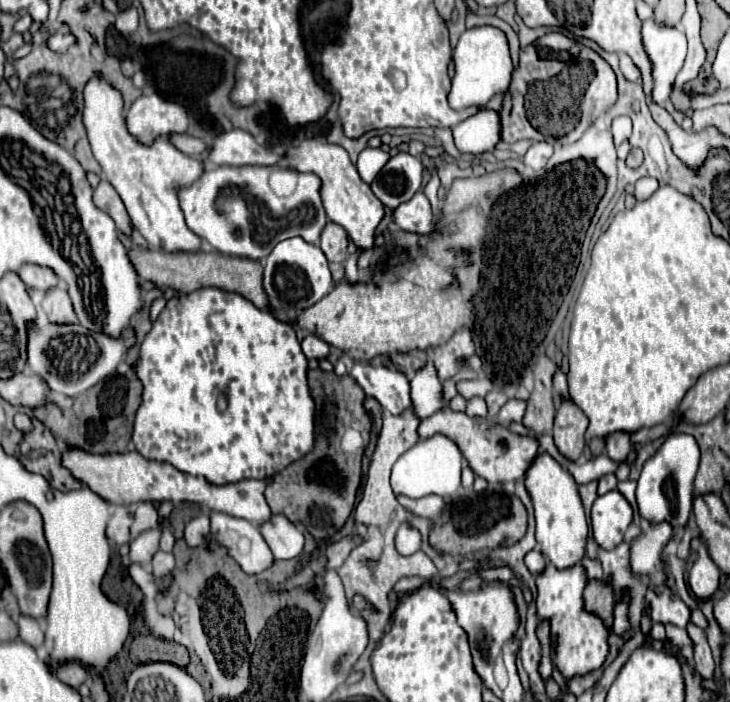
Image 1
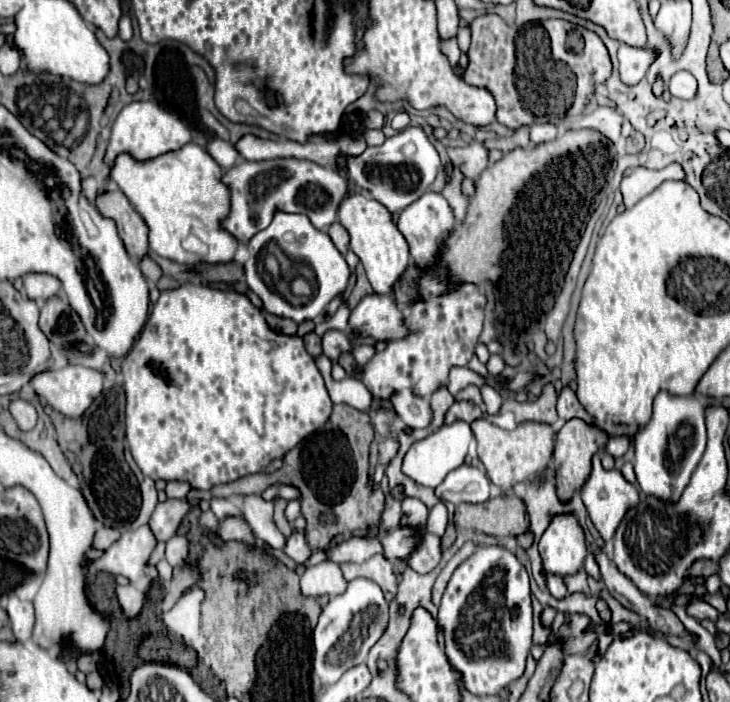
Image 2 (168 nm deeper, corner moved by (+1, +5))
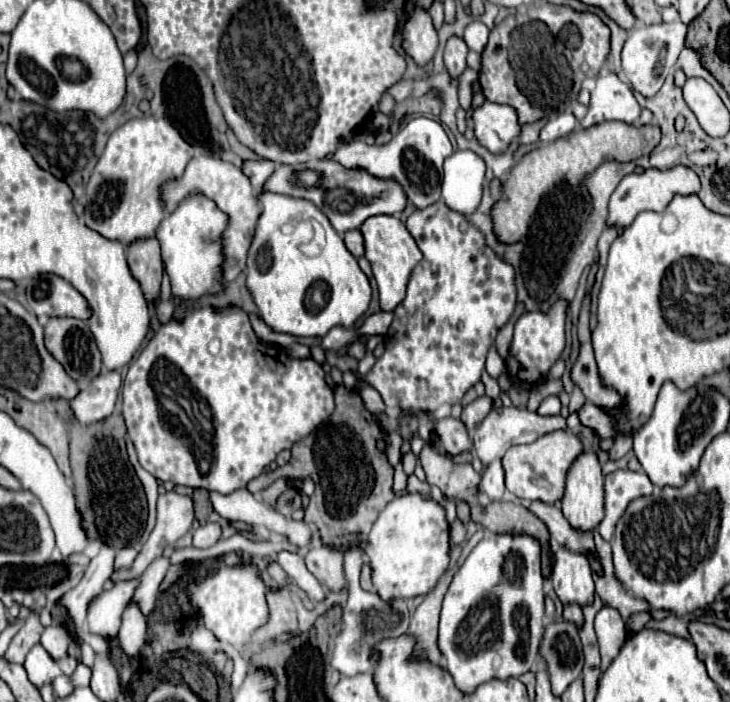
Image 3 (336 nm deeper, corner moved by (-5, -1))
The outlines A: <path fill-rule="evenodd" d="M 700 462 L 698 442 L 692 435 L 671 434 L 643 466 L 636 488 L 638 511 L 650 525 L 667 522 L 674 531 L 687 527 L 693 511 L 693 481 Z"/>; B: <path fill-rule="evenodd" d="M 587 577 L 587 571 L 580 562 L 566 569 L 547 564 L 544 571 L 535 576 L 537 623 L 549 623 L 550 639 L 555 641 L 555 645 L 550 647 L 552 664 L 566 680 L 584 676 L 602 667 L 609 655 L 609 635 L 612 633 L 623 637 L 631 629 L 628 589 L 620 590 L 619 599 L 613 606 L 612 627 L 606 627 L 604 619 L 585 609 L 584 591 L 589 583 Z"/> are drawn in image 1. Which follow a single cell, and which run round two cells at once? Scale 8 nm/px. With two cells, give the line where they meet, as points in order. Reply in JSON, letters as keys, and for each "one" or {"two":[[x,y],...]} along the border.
{"A":"one","B":"one"}

